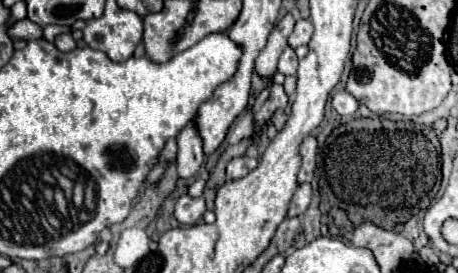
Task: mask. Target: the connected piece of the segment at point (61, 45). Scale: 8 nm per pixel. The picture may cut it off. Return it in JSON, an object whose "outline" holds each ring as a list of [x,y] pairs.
{"outline":[[[59,34],[57,38],[55,38],[55,42],[53,42],[61,52],[69,52],[69,50],[75,50],[77,46],[75,46],[75,40],[73,40],[73,36],[71,34]]]}

